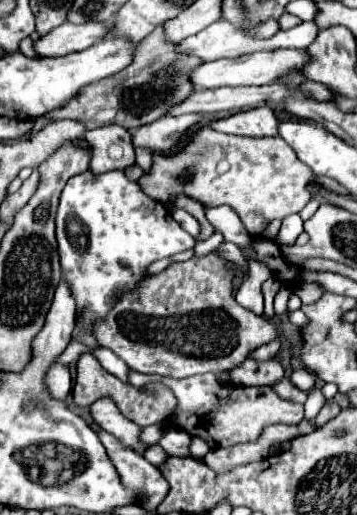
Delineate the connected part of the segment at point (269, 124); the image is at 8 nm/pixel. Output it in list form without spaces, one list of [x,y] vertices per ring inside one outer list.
[[[268,106],[252,108],[246,112],[238,112],[230,118],[210,122],[210,128],[234,136],[250,136],[250,138],[272,138],[278,136],[278,120]]]

